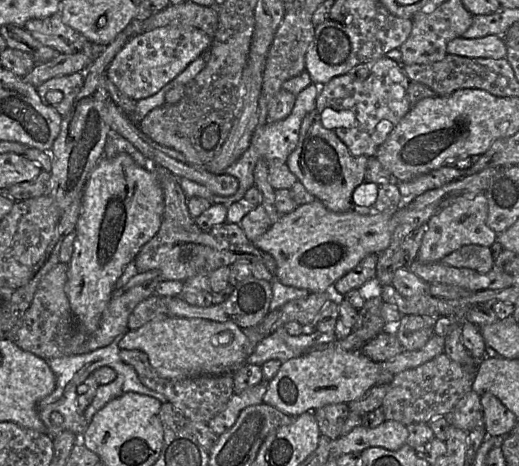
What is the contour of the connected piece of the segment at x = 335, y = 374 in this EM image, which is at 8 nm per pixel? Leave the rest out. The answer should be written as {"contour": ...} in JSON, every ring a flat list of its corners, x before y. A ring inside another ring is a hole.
{"contour":[[434,335,420,349,403,350,395,357,376,362,365,356,361,351,348,351,341,348,328,348,314,351,303,356,283,362,277,374,268,382,263,403,292,417,328,404,350,403,376,385,382,385,383,373,398,373,421,365,445,352,445,337]]}

